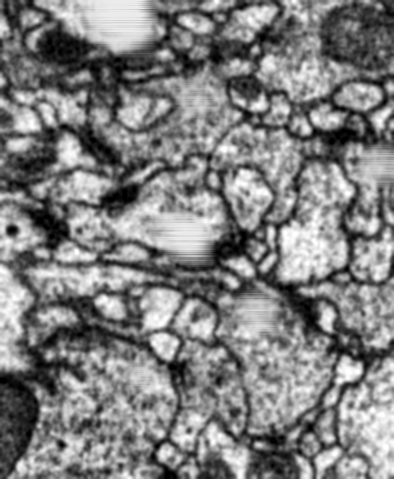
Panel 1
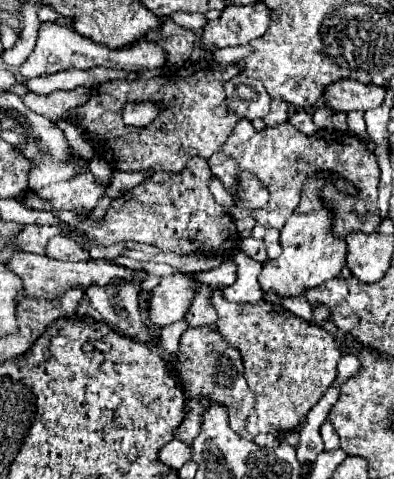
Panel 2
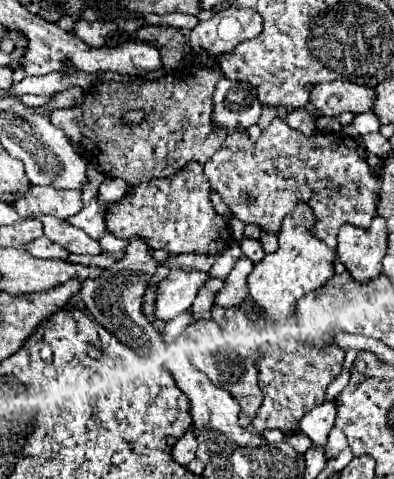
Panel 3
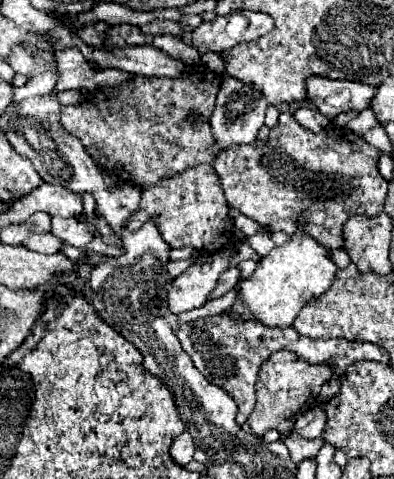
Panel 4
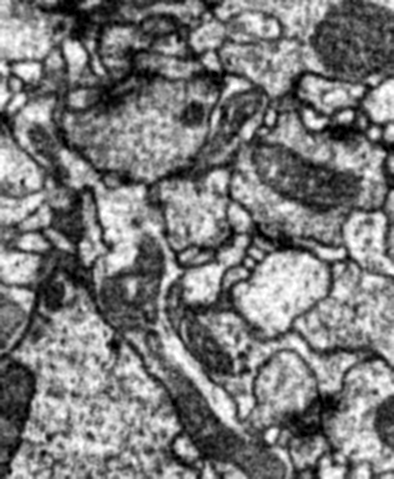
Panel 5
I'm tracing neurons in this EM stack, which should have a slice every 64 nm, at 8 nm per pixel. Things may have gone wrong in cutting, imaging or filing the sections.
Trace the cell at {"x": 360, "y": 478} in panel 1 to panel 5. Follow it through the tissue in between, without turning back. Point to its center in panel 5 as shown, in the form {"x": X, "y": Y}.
{"x": 359, "y": 476}

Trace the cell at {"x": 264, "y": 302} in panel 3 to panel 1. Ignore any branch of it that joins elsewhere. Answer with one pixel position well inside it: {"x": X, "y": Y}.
{"x": 313, "y": 247}

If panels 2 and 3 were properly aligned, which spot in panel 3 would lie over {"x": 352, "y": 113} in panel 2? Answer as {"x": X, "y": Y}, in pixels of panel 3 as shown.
{"x": 346, "y": 115}

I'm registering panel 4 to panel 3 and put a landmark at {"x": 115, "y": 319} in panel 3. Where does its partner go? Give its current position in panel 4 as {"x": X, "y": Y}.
{"x": 121, "y": 317}

